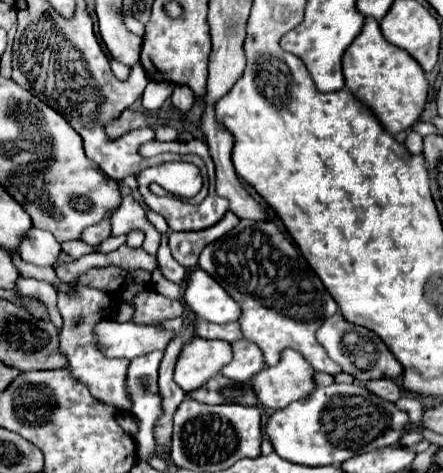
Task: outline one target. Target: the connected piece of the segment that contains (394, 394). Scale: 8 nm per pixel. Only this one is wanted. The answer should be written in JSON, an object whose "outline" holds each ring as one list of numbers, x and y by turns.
{"outline":[[376,379,376,381,370,381,366,385,366,389,370,393,376,393,384,401,390,401,390,403,396,403,400,399,400,393,402,393,402,389,392,379]]}

